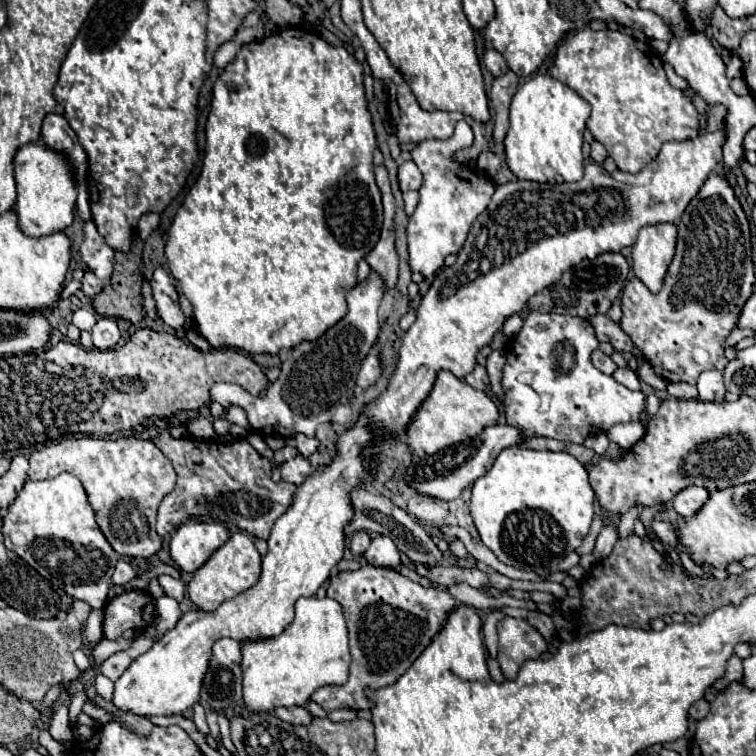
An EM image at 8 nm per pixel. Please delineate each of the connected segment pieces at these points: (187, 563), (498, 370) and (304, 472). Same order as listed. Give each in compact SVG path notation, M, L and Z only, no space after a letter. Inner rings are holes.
M185 522L171 538L171 560L181 572L193 574L211 558L219 546L227 542L227 538L229 532L217 522Z
M491 352L487 358L487 374L491 380L491 392L497 400L503 400L503 390L501 390L501 374L503 374L503 366L505 366L505 352Z
M295 456L293 460L289 460L281 466L281 478L295 486L299 486L311 472L313 472L313 466L303 456Z

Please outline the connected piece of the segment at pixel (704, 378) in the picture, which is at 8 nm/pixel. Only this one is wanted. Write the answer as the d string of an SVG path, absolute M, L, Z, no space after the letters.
M707 370L699 376L697 380L697 390L699 390L699 400L709 400L709 402L721 402L725 396L725 382L723 374L719 370Z

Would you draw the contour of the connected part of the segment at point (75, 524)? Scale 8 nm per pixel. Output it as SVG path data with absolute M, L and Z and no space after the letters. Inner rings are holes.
M59 474L49 480L27 480L13 506L7 510L1 532L5 536L5 546L13 550L17 556L21 556L43 578L47 578L55 586L61 586L69 596L87 602L91 608L105 606L107 592L111 588L111 574L115 570L119 554L111 550L111 544L99 530L95 522L95 512L79 478L75 478L73 474Z

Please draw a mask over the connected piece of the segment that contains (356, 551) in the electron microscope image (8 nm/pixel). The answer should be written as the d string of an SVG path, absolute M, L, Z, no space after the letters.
M365 530L355 532L353 538L351 538L351 546L349 546L351 554L353 554L353 556L361 556L361 554L369 548L369 542L371 542L371 538L369 538L369 534L367 534Z

